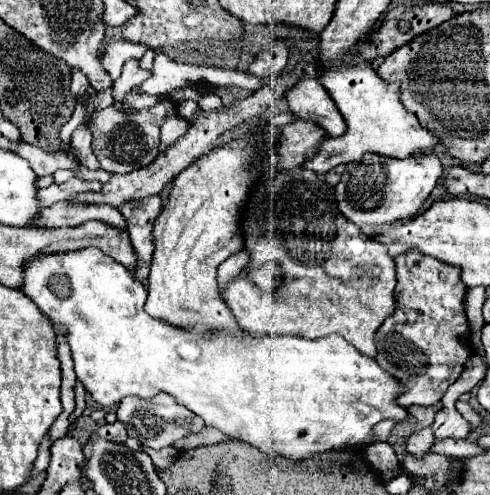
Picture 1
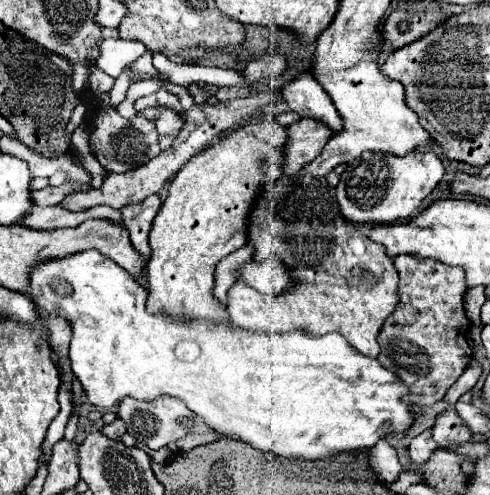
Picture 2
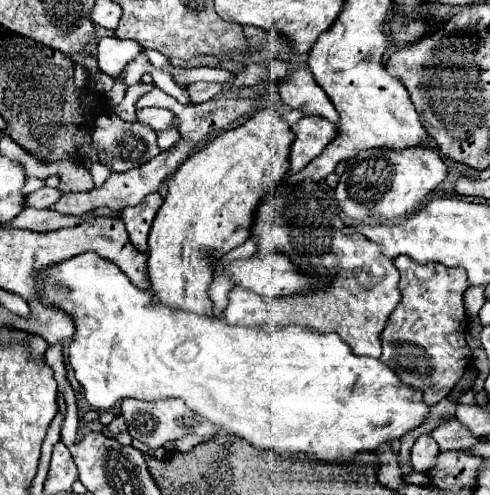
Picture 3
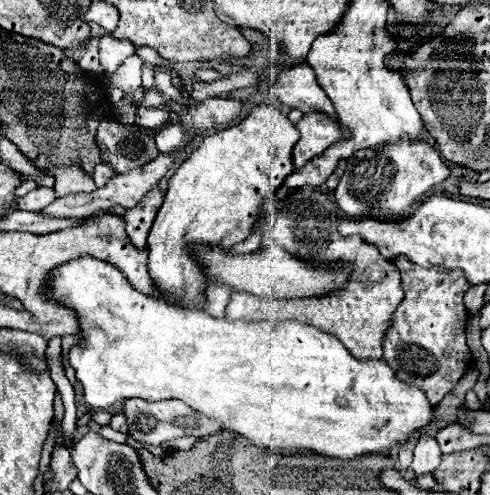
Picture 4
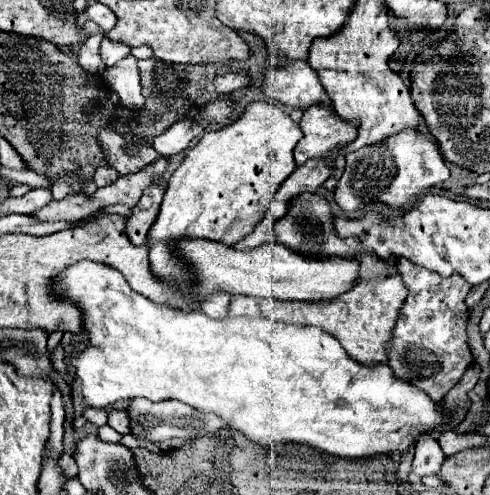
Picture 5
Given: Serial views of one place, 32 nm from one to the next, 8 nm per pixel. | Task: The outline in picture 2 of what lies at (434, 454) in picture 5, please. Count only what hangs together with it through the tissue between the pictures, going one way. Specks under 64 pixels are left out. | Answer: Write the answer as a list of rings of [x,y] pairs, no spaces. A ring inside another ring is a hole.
[[[424,430],[422,434],[418,434],[418,436],[412,438],[412,442],[410,442],[410,446],[408,446],[408,456],[410,456],[414,462],[422,464],[422,462],[426,462],[426,460],[430,458],[430,454],[432,454],[434,450],[436,450],[436,442],[434,442],[434,438],[432,438],[432,430]]]

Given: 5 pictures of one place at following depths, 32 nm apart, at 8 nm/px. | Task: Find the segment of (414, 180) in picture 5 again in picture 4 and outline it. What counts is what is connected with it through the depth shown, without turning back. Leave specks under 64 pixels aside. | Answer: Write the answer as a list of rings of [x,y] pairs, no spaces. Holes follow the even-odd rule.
[[[426,142],[386,144],[380,148],[368,148],[348,158],[346,172],[342,174],[338,188],[334,190],[340,210],[352,218],[364,218],[372,210],[382,212],[382,218],[398,218],[410,214],[412,206],[434,190],[450,174],[440,152]]]

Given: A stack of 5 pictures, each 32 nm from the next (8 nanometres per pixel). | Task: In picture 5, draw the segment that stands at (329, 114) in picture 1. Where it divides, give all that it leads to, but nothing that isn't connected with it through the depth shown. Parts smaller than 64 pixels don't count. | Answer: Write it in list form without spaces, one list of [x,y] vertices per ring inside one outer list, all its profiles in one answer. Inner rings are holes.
[[[292,62],[286,66],[272,66],[266,74],[266,94],[276,102],[308,110],[310,106],[324,106],[332,108],[328,94],[324,92],[316,72],[310,68],[308,62]]]

